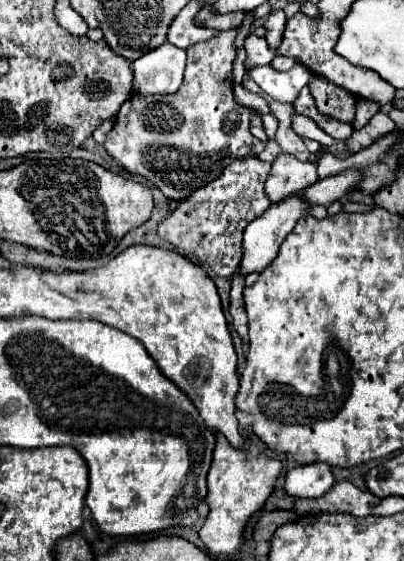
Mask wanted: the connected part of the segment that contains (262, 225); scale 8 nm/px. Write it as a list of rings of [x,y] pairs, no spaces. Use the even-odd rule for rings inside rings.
[[[287,197],[283,205],[269,205],[263,211],[263,215],[259,215],[257,221],[251,221],[243,235],[245,237],[243,239],[243,259],[241,259],[243,273],[249,275],[253,271],[263,271],[275,259],[279,245],[285,241],[285,237],[291,233],[291,229],[303,215],[307,215],[307,209],[303,211],[303,201],[299,201],[299,197]]]

